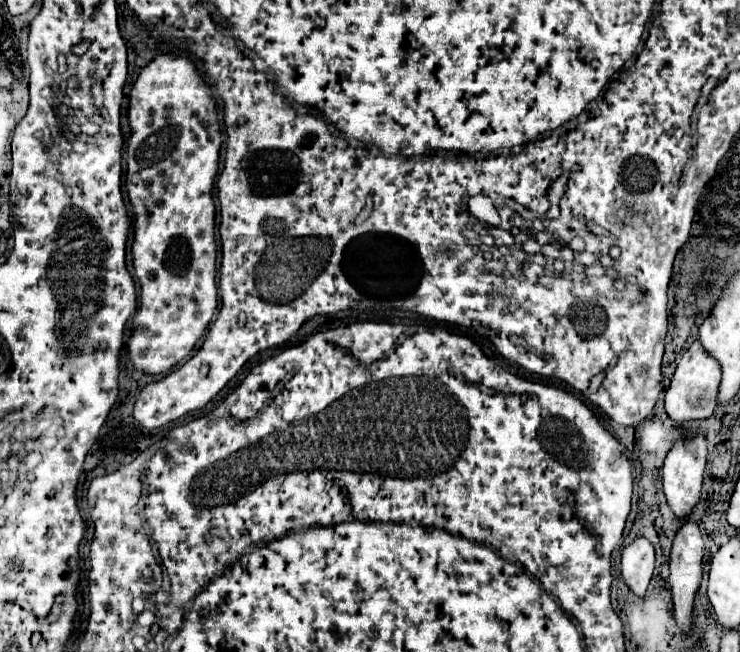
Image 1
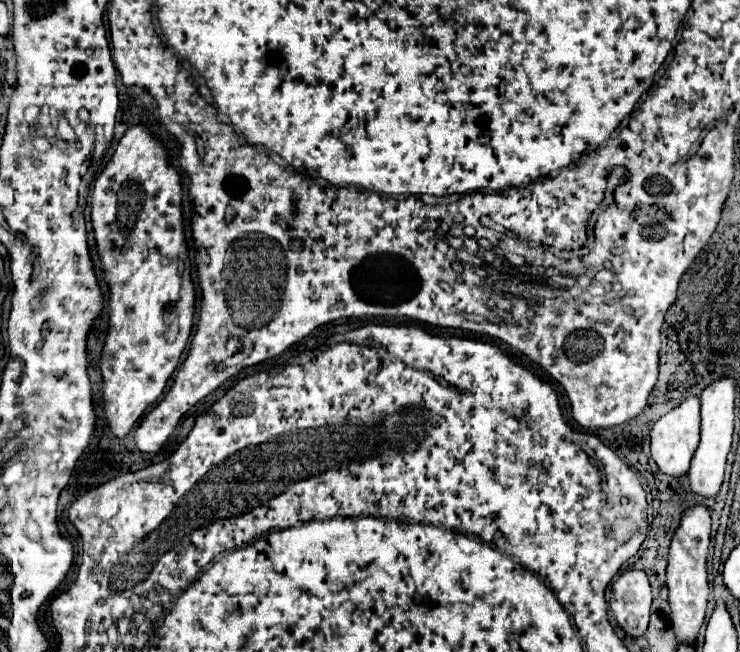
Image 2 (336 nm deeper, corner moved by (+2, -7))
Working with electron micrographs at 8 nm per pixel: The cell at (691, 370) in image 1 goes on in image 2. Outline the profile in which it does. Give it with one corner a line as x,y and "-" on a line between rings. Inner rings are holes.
698,396
684,398
678,408
670,410
654,424
650,436
652,436
652,458
658,464
660,472
674,478
686,476
690,468
690,460
700,442
700,398

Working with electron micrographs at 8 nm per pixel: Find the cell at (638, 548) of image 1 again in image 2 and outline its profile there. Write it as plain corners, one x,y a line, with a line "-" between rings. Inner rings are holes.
626,570
612,584
610,610
618,626
628,636
642,636
650,620
652,590
648,588
648,578
642,570

